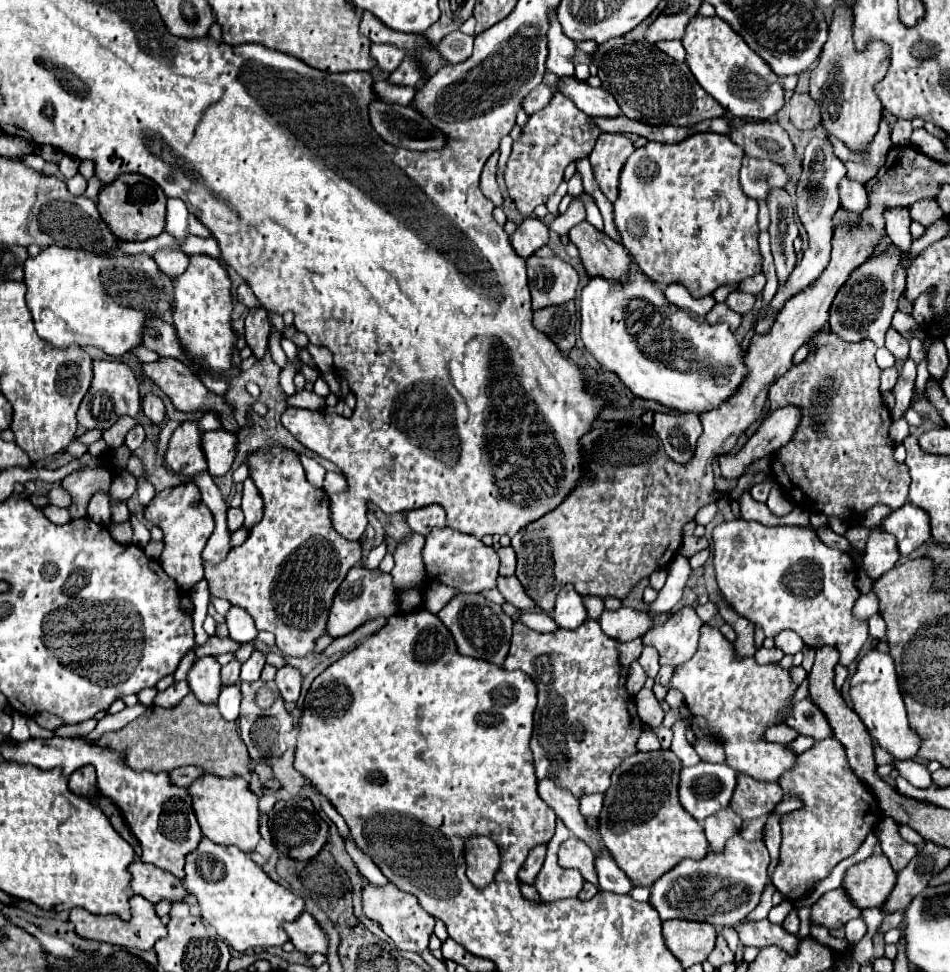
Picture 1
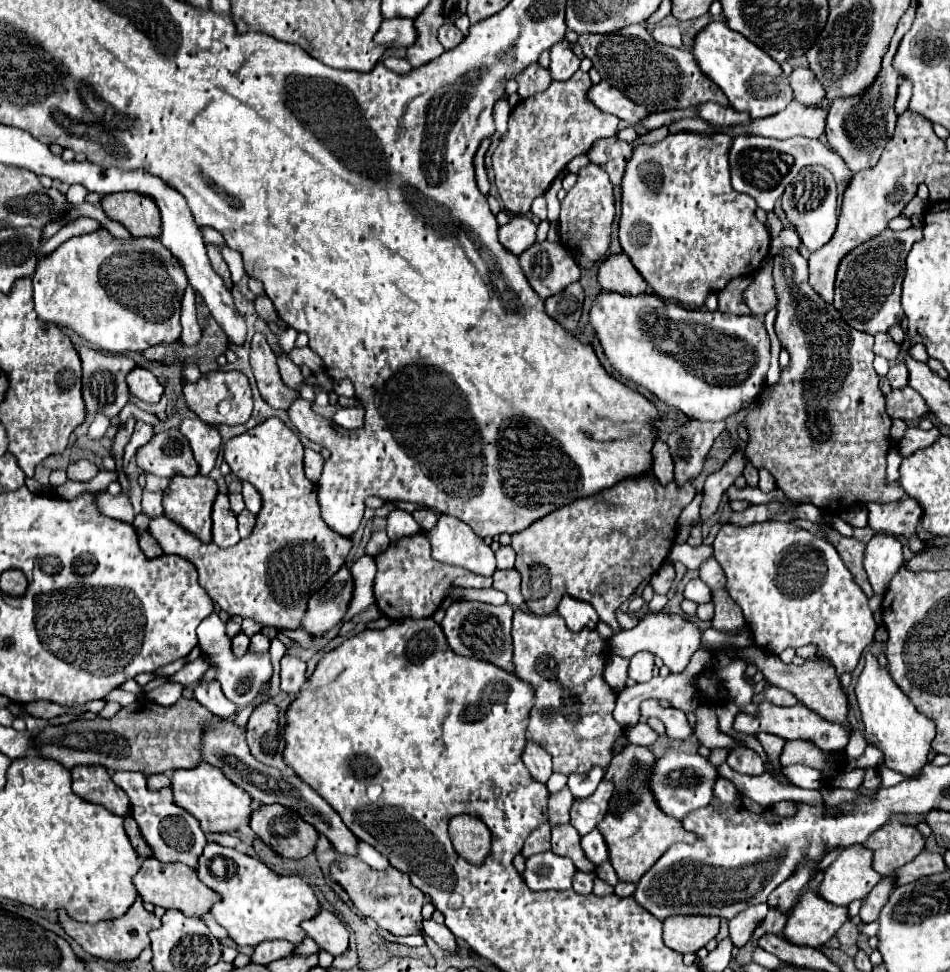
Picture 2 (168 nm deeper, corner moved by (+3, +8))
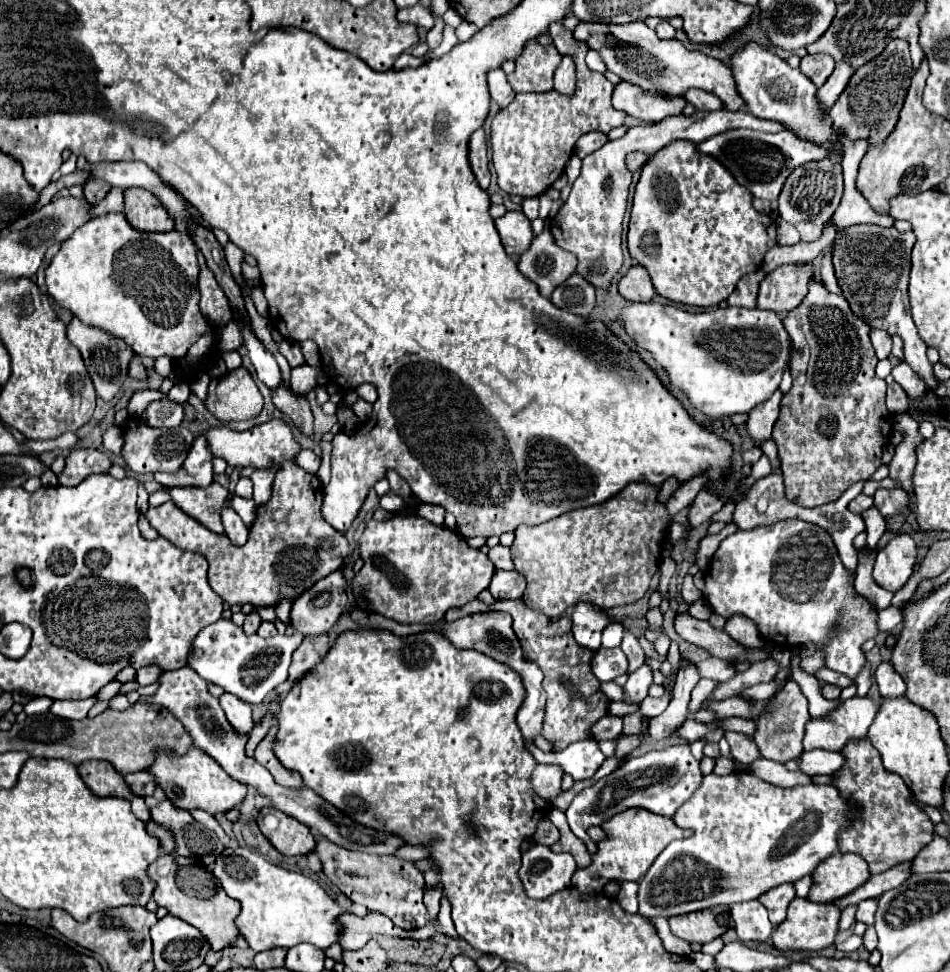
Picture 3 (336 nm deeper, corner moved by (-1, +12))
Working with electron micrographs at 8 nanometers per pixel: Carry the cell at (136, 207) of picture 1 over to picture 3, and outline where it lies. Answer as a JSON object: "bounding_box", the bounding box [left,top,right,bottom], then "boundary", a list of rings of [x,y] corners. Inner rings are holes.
{"bounding_box":[124,189,174,231],"boundary":[[[126,189],[124,191],[124,215],[128,223],[138,231],[170,231],[174,221],[166,209],[162,209],[156,197],[150,197],[144,189]]]}

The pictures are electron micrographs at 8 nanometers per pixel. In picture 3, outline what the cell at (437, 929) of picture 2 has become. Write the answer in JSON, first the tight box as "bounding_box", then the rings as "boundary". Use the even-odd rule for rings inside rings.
{"bounding_box":[424,889,442,921],"boundary":[[[424,889],[424,905],[428,909],[428,921],[434,921],[438,917],[438,907],[440,907],[440,897],[442,889]]]}

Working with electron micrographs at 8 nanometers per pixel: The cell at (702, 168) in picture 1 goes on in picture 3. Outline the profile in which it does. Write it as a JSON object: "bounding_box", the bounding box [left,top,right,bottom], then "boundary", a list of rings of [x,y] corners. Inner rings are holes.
{"bounding_box":[628,141,776,307],"boundary":[[[674,141],[654,153],[642,167],[634,193],[634,207],[628,231],[628,251],[632,259],[646,267],[658,295],[694,307],[716,307],[724,301],[742,275],[760,269],[768,249],[776,245],[774,221],[752,207],[748,189],[734,181],[718,159],[704,155],[690,141]]]}

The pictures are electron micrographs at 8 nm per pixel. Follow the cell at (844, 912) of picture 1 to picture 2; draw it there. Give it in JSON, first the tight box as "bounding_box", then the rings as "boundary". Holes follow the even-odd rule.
{"bounding_box":[782,891,848,949],"boundary":[[[806,891],[788,915],[782,937],[800,947],[820,949],[848,921],[848,909],[824,901],[818,893]]]}

